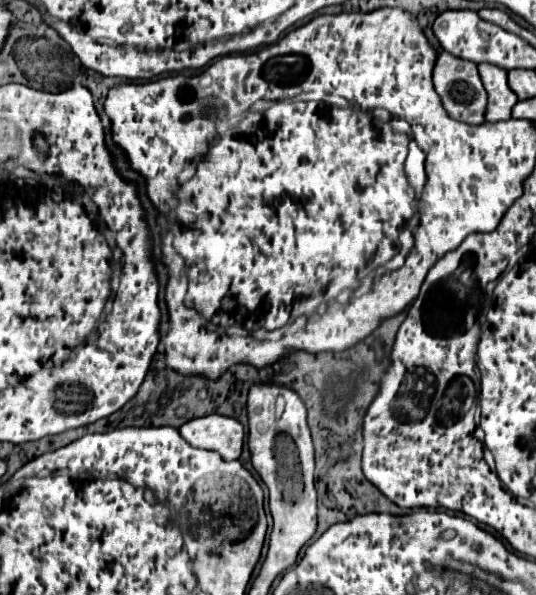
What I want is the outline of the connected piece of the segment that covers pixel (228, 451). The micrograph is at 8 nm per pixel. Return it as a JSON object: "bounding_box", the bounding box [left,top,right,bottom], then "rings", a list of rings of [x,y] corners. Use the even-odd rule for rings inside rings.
{"bounding_box":[180,414,244,460],"rings":[[[220,414],[194,418],[180,428],[182,438],[202,450],[214,450],[224,460],[238,460],[244,446],[244,428],[238,420]]]}

